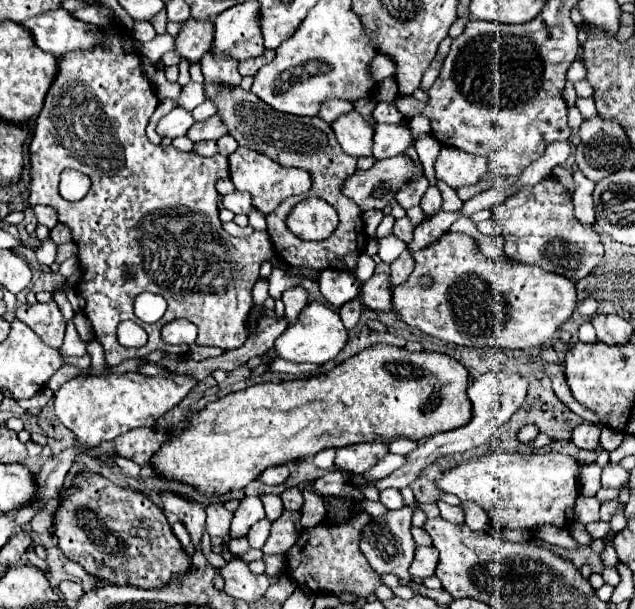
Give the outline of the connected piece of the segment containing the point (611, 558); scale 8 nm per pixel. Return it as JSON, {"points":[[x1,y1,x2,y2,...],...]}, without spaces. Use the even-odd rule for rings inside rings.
{"points":[[607,534,607,536,603,536,601,540,605,542,605,548,603,548,603,552,601,552,601,560,603,560,603,564,605,566,617,566,619,564,619,558,617,558,617,554,615,554,615,548,613,548,613,538,615,538,617,534]]}

